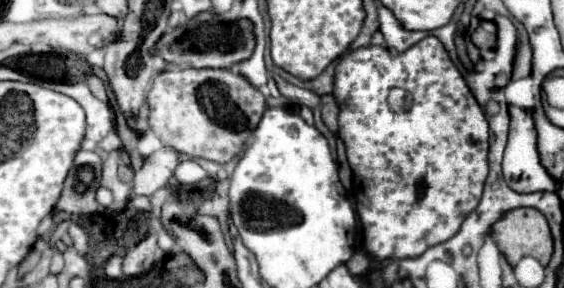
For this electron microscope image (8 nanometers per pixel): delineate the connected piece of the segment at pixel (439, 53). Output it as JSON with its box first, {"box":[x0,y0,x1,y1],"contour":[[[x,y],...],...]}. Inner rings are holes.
{"box":[333,37,489,261],"contour":[[[425,37],[423,41],[419,41],[417,45],[409,47],[403,53],[393,55],[389,49],[379,47],[379,45],[369,45],[369,47],[361,47],[361,49],[353,49],[351,53],[343,55],[339,65],[335,67],[335,79],[333,79],[333,97],[339,105],[339,137],[345,143],[345,151],[347,151],[347,161],[349,167],[353,171],[353,185],[355,185],[355,209],[359,215],[361,225],[369,225],[369,235],[365,235],[365,251],[371,259],[375,261],[383,261],[383,259],[409,259],[409,257],[419,257],[427,247],[433,247],[437,243],[447,241],[449,237],[453,237],[463,219],[477,207],[479,199],[481,199],[481,191],[483,191],[483,183],[487,177],[487,149],[489,149],[489,125],[485,121],[485,115],[481,111],[481,107],[477,105],[475,97],[471,95],[463,75],[459,73],[459,69],[453,65],[453,61],[449,59],[443,43],[439,43],[439,39],[435,37]],[[393,87],[401,87],[405,91],[411,93],[411,107],[405,111],[393,111],[387,103],[389,91]]]}

